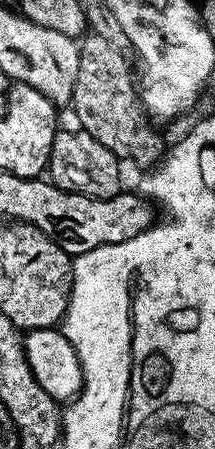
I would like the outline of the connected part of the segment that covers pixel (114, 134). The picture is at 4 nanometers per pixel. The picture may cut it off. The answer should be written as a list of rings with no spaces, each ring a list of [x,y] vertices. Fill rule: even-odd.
[[[90,32],[80,42],[79,48],[79,76],[75,78],[71,102],[71,110],[81,124],[78,126],[99,139],[99,143],[103,143],[103,147],[107,147],[107,151],[114,153],[118,159],[149,165],[145,167],[156,166],[166,156],[167,141],[165,145],[164,139],[153,126],[156,124],[141,103],[141,93],[133,83],[133,73],[129,70],[131,61],[119,55],[110,40],[103,39],[95,32]]]

